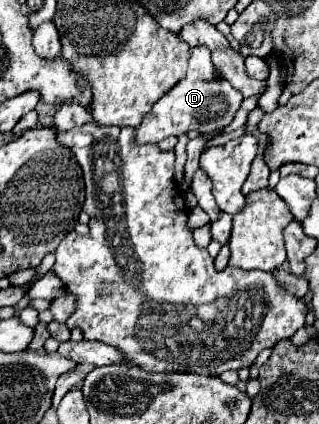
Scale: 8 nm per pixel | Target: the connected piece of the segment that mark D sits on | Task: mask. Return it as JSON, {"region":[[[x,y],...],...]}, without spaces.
{"region":[[[195,47],[189,57],[189,69],[185,77],[175,83],[171,91],[167,91],[153,109],[145,115],[143,123],[135,129],[135,143],[147,145],[147,143],[159,143],[161,139],[169,135],[181,135],[191,129],[209,135],[215,129],[227,127],[233,121],[233,115],[237,113],[243,97],[237,95],[237,91],[227,83],[225,79],[215,79],[213,75],[213,63],[211,63],[211,51],[207,47]]]}

